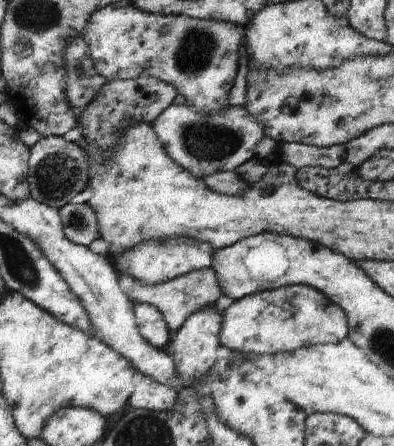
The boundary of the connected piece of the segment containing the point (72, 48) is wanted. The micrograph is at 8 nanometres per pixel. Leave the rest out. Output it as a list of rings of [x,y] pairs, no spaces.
[[[79,34],[70,41],[64,50],[63,58],[66,72],[66,101],[78,118],[81,109],[89,104],[98,88],[107,81],[93,68],[87,45]]]

